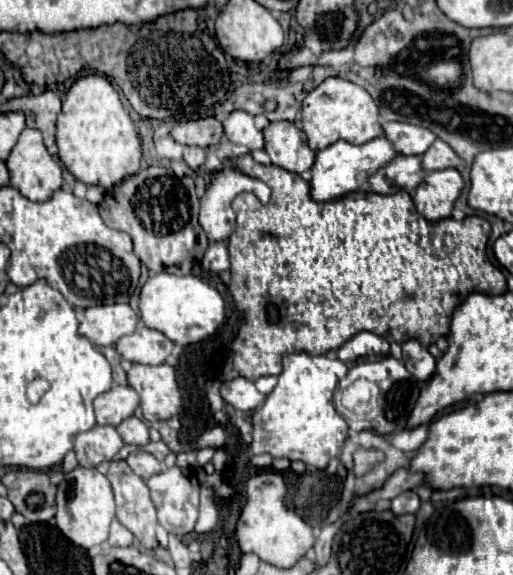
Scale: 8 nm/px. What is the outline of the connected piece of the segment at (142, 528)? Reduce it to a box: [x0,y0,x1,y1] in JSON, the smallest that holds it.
[106,460,160,550]

